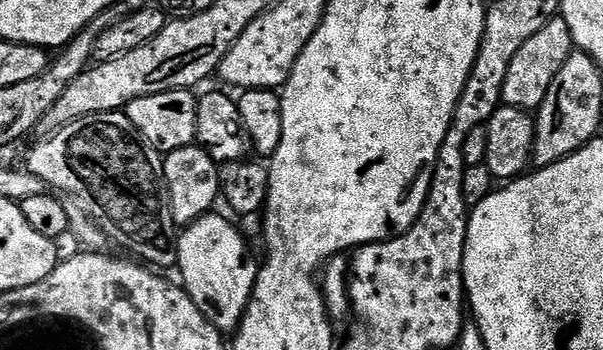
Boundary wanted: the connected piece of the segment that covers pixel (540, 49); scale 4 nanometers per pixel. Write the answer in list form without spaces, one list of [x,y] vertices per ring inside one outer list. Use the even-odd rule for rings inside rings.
[[[558,16],[543,24],[543,28],[539,28],[539,32],[535,32],[535,36],[531,36],[531,40],[527,40],[527,44],[519,48],[519,52],[515,52],[511,65],[507,68],[507,80],[503,80],[502,103],[511,108],[536,112],[547,96],[547,88],[551,88],[555,76],[559,76],[559,68],[567,64],[574,49],[571,28],[567,28],[567,20]]]

